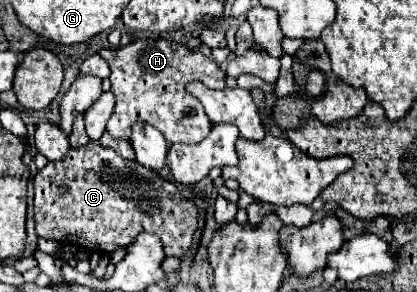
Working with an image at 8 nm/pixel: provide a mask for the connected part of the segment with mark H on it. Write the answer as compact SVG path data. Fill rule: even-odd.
M135 40L115 50L101 48L99 54L111 66L111 90L117 96L113 116L107 122L109 134L115 138L129 138L129 128L135 122L147 122L159 128L169 144L197 144L209 134L211 122L199 100L195 100L185 86L187 82L199 80L209 88L225 88L226 74L199 50L191 50L173 40Z

